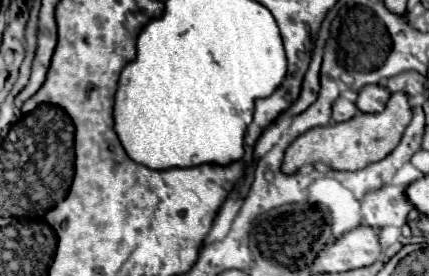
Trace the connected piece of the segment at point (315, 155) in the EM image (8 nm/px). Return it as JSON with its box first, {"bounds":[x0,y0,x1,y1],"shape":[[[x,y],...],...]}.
{"bounds":[283,92,413,172],"shape":[[[395,92],[383,112],[357,114],[347,122],[333,126],[319,126],[299,136],[285,152],[283,172],[297,172],[303,164],[327,162],[335,170],[361,170],[373,162],[383,160],[401,140],[407,124],[413,118],[413,108],[405,92]]]}

